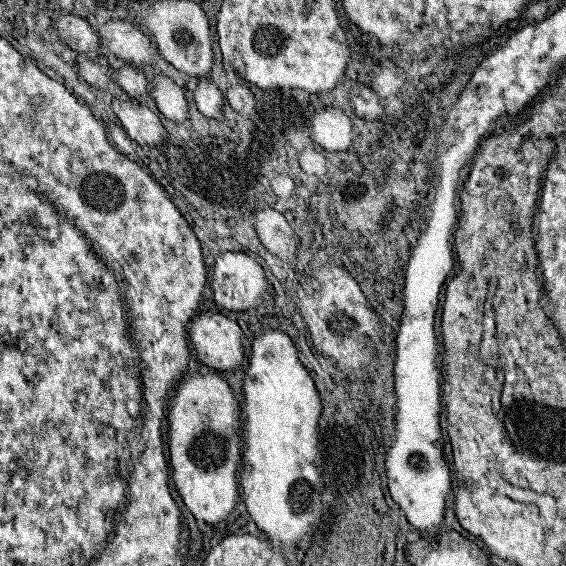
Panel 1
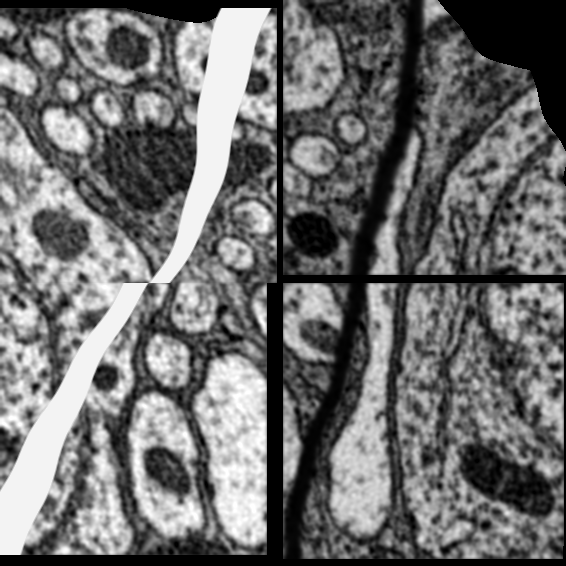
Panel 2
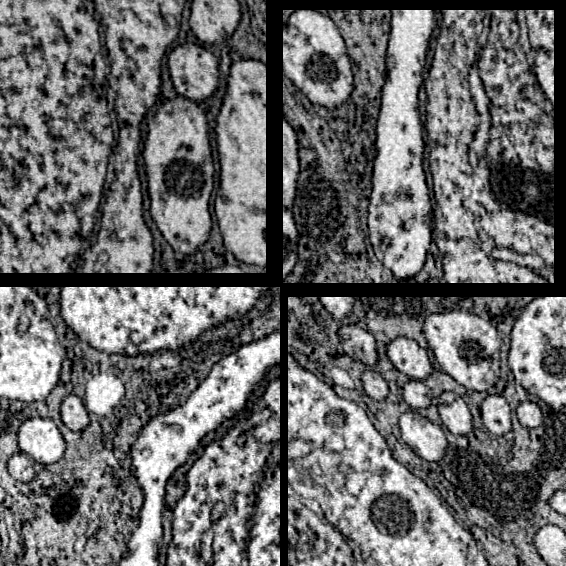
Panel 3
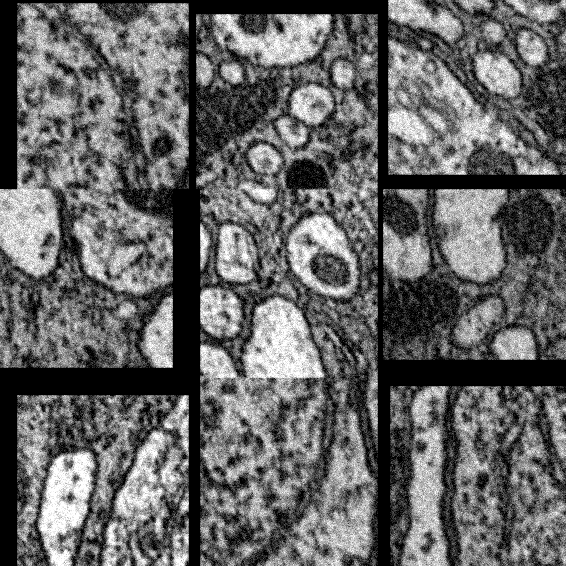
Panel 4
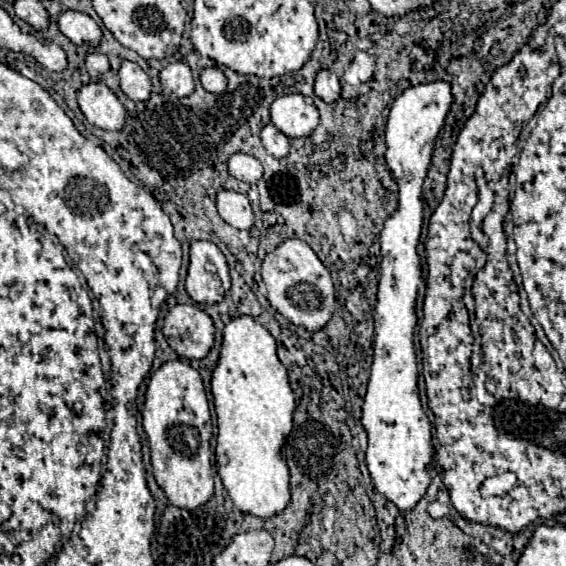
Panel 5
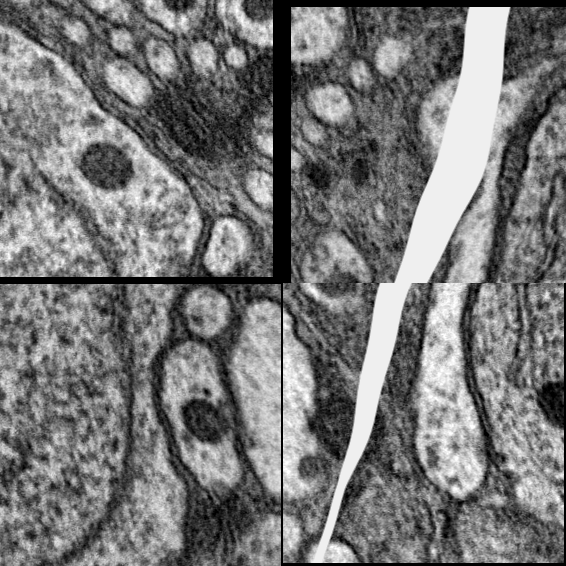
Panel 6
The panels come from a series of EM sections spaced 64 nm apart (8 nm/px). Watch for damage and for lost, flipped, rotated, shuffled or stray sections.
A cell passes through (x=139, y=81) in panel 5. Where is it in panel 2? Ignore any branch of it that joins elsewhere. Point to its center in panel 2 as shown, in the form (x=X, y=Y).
(x=104, y=106)

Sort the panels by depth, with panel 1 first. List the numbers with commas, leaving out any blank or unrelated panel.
1, 3, 6, 5, 4, 2

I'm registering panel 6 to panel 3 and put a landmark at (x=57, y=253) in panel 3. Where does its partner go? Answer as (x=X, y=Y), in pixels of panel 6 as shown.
(x=94, y=502)

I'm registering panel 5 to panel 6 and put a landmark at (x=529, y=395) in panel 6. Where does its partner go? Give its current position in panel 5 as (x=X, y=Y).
(x=480, y=408)

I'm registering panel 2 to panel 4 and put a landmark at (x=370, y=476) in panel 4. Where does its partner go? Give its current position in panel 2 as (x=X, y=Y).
(x=131, y=526)

